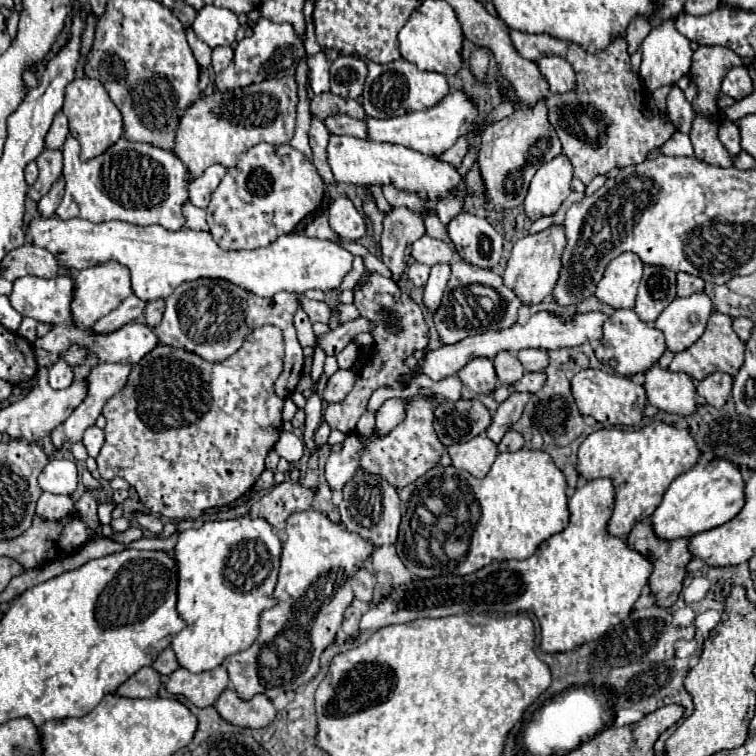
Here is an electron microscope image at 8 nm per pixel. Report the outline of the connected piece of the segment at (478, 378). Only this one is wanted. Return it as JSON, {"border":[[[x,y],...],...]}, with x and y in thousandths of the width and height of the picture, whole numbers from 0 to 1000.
{"border":[[[642,474],[623,476],[607,492],[607,500],[615,508],[615,513],[626,516],[628,521],[649,521],[657,511],[657,495],[655,495],[652,479],[642,476]]]}

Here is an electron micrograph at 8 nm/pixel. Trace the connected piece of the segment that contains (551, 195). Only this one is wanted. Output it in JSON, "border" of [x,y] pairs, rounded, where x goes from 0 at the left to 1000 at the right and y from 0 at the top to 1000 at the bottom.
{"border":[[[739,204],[731,212],[721,214],[700,243],[694,283],[702,291],[710,291],[721,283],[734,283],[755,254],[755,235],[758,220],[747,204]]]}

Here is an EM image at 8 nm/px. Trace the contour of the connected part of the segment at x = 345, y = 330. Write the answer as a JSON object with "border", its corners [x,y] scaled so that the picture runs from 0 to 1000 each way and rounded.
{"border":[[[475,418],[467,426],[454,426],[448,434],[438,437],[435,442],[425,442],[422,458],[430,463],[433,471],[438,471],[438,468],[446,468],[448,463],[454,463],[478,439],[491,439],[491,434],[488,434],[488,426]]]}

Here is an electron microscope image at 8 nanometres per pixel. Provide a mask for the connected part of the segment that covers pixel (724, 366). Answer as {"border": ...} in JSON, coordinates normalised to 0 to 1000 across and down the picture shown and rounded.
{"border":[[[943,413],[938,426],[935,426],[930,444],[917,458],[911,458],[909,463],[893,468],[890,479],[885,481],[885,489],[888,492],[906,492],[917,505],[927,505],[930,500],[935,500],[943,492],[959,492],[959,495],[972,497],[983,481],[985,455],[978,450],[978,444],[972,442],[967,429],[970,429],[967,418],[954,415],[954,413]]]}

